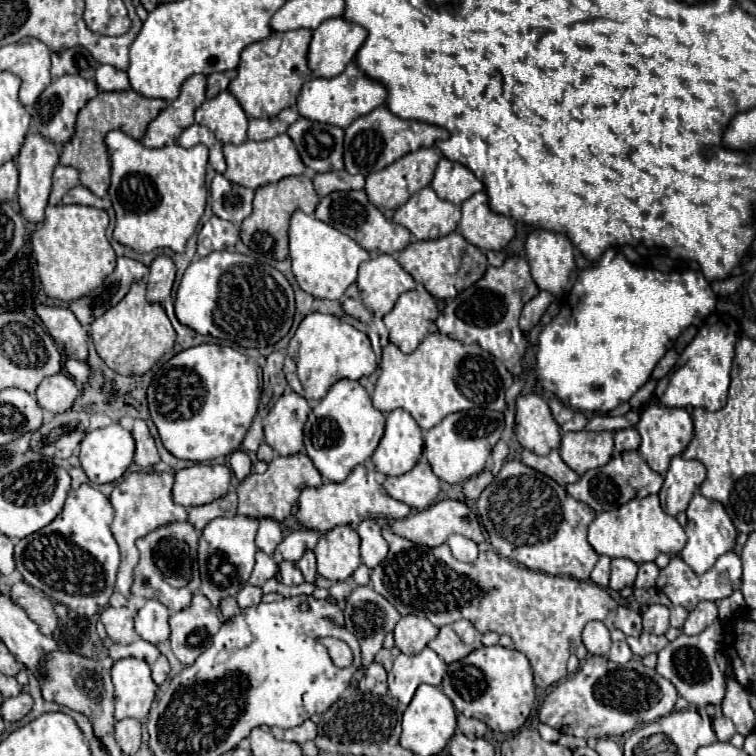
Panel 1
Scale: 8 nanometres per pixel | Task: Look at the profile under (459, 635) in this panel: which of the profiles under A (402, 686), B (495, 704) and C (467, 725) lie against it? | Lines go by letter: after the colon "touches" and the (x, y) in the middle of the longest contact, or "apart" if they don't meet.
A: touches (438, 655)
B: touches (466, 654)
C: apart

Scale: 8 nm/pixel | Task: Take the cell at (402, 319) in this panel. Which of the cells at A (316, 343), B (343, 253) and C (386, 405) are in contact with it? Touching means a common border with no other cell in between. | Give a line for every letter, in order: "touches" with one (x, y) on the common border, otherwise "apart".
A: apart
B: apart
C: touches (408, 353)

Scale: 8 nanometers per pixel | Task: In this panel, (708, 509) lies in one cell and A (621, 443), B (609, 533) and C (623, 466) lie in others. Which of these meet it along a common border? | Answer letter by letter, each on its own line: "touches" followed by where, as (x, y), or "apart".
A: apart
B: touches (686, 540)
C: apart

